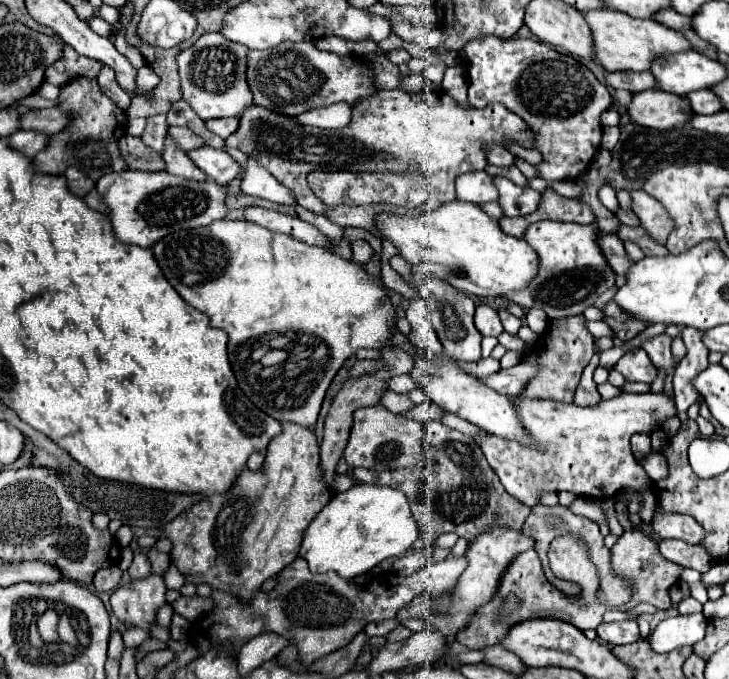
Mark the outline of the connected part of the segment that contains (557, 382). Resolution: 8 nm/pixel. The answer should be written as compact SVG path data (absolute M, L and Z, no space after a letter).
M570 315L570 317L554 319L550 323L550 329L548 329L546 337L548 339L542 345L536 343L536 347L528 355L524 355L524 361L538 365L538 371L526 383L520 397L552 399L552 401L572 403L574 401L574 391L576 391L578 381L580 381L580 375L582 375L584 367L590 363L592 353L594 353L592 351L594 349L594 337L586 329L586 317L584 315Z

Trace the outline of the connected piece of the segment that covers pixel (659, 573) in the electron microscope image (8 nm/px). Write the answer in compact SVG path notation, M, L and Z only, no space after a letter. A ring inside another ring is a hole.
M640 529L626 531L616 541L616 545L610 549L610 553L612 553L612 571L616 575L624 577L632 585L630 603L624 605L622 609L632 609L638 603L650 603L656 609L670 609L672 607L670 597L668 597L668 589L680 579L682 567L676 565L676 563L670 563L670 561L666 561L662 557L654 557L654 555L658 555L658 549ZM668 567L670 567L670 571L668 571Z

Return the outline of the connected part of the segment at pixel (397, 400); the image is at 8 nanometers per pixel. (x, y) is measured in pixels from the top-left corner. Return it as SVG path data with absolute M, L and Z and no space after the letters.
M394 391L384 393L384 397L382 397L380 403L382 403L384 407L388 407L388 411L394 413L394 415L402 415L402 413L406 415L406 413L414 407L408 395L398 395L398 393L394 393Z

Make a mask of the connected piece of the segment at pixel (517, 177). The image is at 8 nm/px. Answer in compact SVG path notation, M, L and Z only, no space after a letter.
M488 165L486 171L488 171L490 175L496 175L496 177L506 177L506 179L510 179L512 183L516 183L516 185L520 185L520 187L526 187L526 185L528 185L528 179L522 175L522 171L520 171L518 167L512 167L512 169L500 169L500 167Z

